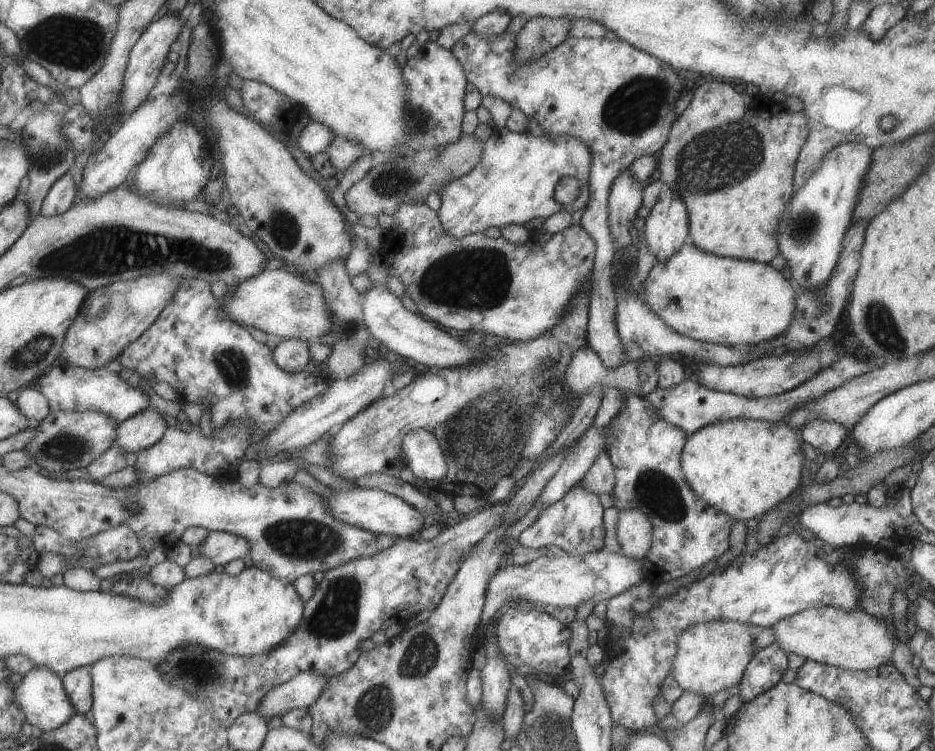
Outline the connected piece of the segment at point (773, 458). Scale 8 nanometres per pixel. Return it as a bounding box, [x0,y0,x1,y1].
[680,419,809,521]

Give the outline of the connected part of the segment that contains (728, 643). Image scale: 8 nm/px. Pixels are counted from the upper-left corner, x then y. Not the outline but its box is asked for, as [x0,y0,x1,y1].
[671,620,755,698]

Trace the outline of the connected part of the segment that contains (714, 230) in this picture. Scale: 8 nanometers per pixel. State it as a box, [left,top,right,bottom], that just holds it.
[656,80,808,264]

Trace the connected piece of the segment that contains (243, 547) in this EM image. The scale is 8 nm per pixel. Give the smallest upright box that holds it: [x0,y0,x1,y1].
[196,531,249,567]

